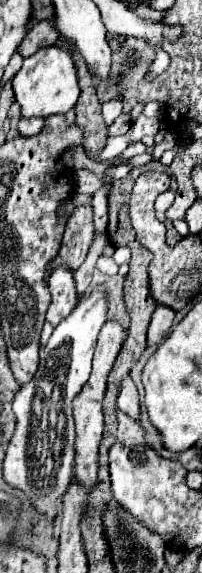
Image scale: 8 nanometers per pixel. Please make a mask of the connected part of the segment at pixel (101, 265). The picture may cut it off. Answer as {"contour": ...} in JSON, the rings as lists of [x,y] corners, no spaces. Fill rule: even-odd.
{"contour":[[[100,256],[97,260],[97,268],[104,274],[114,276],[118,272],[118,265],[112,257]]]}

